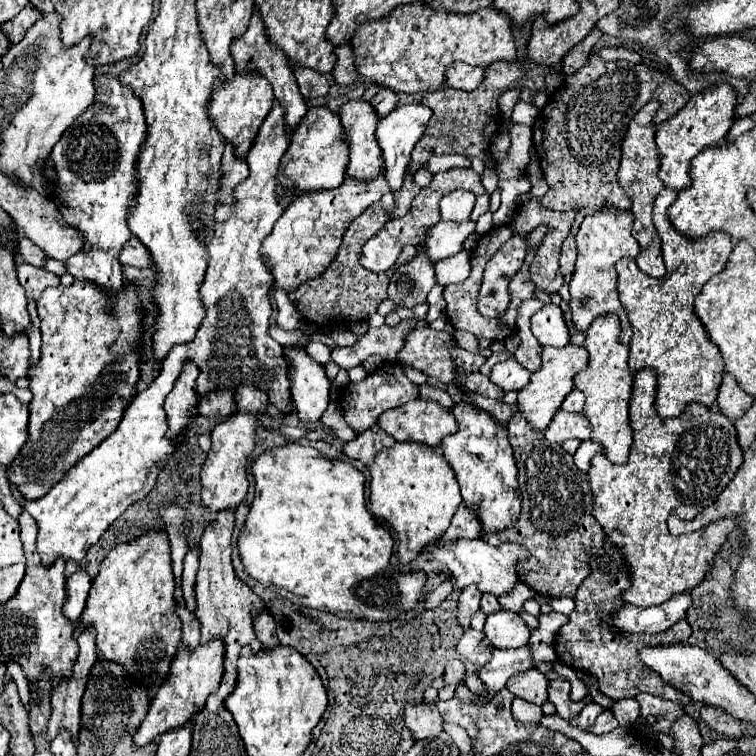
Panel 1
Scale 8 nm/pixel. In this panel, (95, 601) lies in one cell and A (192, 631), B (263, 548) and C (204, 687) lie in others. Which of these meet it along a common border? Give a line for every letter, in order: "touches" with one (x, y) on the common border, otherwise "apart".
A: touches (180, 621)
B: apart
C: touches (169, 666)

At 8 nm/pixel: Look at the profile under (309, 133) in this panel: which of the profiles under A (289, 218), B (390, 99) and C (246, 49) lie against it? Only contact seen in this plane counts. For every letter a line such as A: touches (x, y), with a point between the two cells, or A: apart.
A: touches (321, 189)
B: apart
C: touches (301, 119)

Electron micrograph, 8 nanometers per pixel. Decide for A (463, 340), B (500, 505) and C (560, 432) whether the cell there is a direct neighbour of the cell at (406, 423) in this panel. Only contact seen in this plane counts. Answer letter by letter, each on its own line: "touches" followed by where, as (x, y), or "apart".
A: apart
B: touches (451, 433)
C: apart

